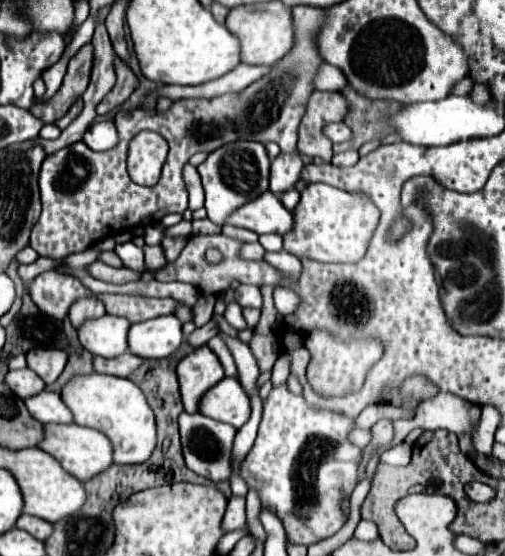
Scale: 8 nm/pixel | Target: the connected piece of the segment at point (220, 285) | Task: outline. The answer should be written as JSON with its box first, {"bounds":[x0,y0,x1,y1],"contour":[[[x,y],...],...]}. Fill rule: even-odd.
{"bounds":[155,234,283,294],"contour":[[[213,234],[213,236],[191,236],[187,246],[181,250],[179,258],[175,262],[169,262],[165,268],[155,272],[155,278],[161,282],[171,282],[171,280],[179,280],[179,282],[189,282],[195,288],[199,288],[199,292],[211,292],[211,294],[219,294],[223,292],[233,280],[239,280],[241,284],[255,284],[255,286],[263,286],[263,284],[273,284],[273,286],[283,286],[283,278],[281,274],[269,266],[267,262],[251,262],[241,258],[241,246],[243,242],[237,238],[229,238],[225,234]],[[209,248],[217,248],[223,254],[223,260],[219,264],[209,264],[205,260],[205,252]]]}

